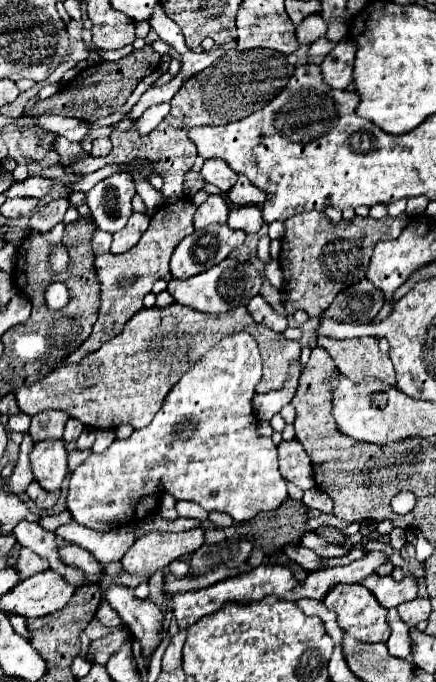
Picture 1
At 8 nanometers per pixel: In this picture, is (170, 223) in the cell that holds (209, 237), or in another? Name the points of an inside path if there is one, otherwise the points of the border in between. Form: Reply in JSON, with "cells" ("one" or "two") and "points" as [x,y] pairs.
{"cells":"two","points":[[173,277],[169,267],[171,253],[176,249],[179,241],[183,240],[183,237],[189,236],[195,230]]}

